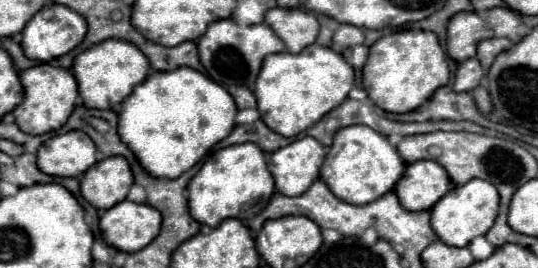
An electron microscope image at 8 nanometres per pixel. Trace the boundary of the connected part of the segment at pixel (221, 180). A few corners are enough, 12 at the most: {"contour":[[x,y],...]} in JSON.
{"contour":[[263,150],[209,154],[191,178],[191,216],[249,220],[275,192]]}

